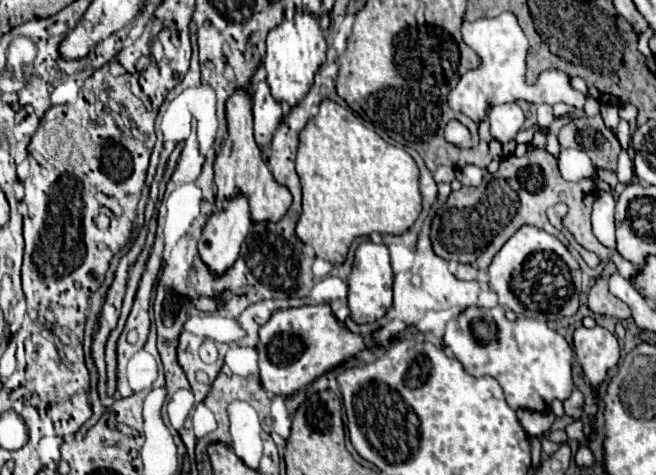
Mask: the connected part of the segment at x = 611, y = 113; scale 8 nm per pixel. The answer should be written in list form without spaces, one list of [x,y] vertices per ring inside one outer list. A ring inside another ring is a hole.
[[[602,104],[600,112],[602,112],[602,120],[606,122],[606,126],[616,134],[618,122],[620,122],[620,118],[618,118],[618,106],[614,106],[614,104]]]

